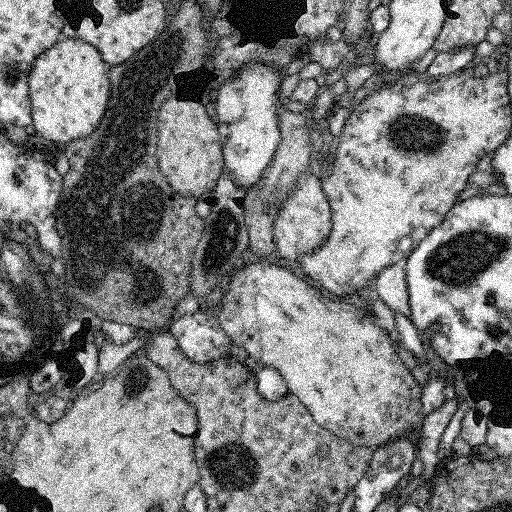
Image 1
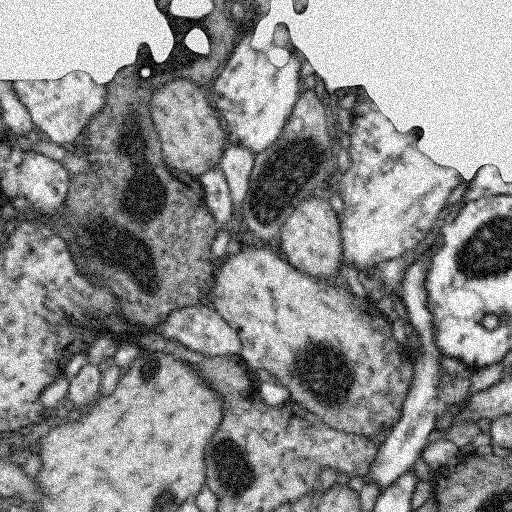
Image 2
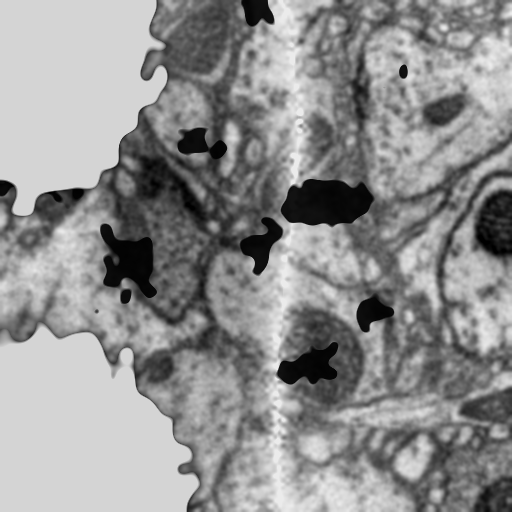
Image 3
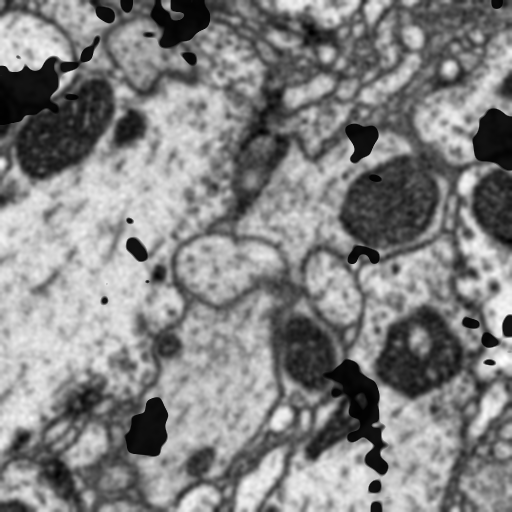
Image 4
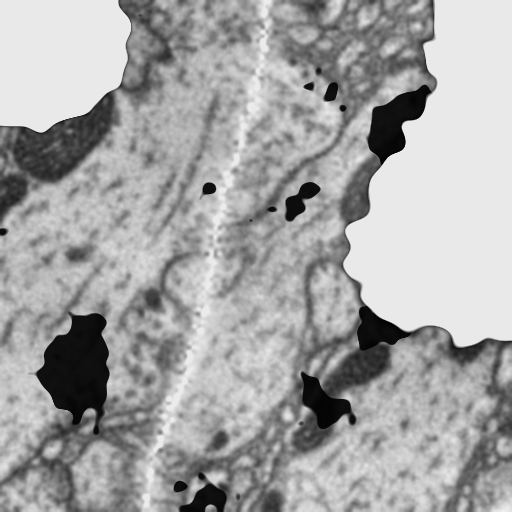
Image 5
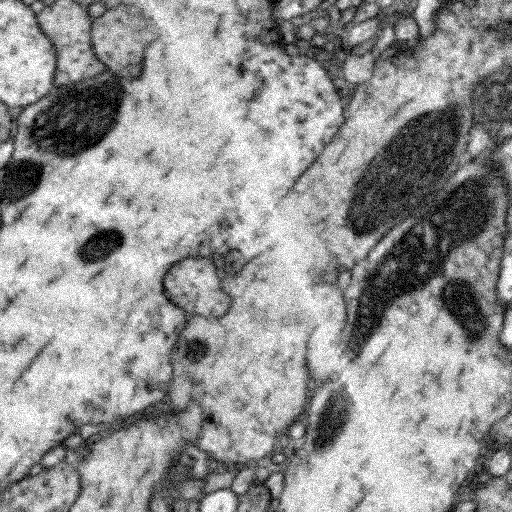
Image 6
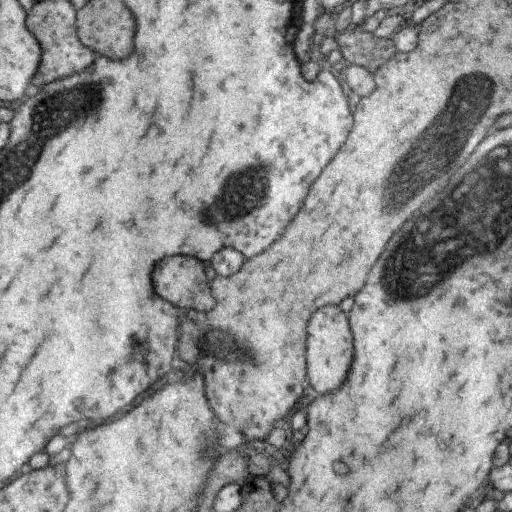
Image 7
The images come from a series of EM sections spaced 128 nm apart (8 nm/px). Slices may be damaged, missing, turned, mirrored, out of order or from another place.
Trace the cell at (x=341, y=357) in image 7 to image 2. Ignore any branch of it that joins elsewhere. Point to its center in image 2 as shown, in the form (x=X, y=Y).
(x=310, y=237)

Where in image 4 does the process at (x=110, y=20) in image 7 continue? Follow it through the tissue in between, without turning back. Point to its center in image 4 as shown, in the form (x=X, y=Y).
(x=142, y=47)

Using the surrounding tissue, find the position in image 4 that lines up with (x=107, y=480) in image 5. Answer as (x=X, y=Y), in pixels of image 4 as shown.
(x=108, y=470)

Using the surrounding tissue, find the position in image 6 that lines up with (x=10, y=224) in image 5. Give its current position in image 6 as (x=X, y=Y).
(x=17, y=223)

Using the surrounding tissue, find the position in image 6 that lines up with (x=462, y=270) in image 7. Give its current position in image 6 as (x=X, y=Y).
(x=457, y=261)

